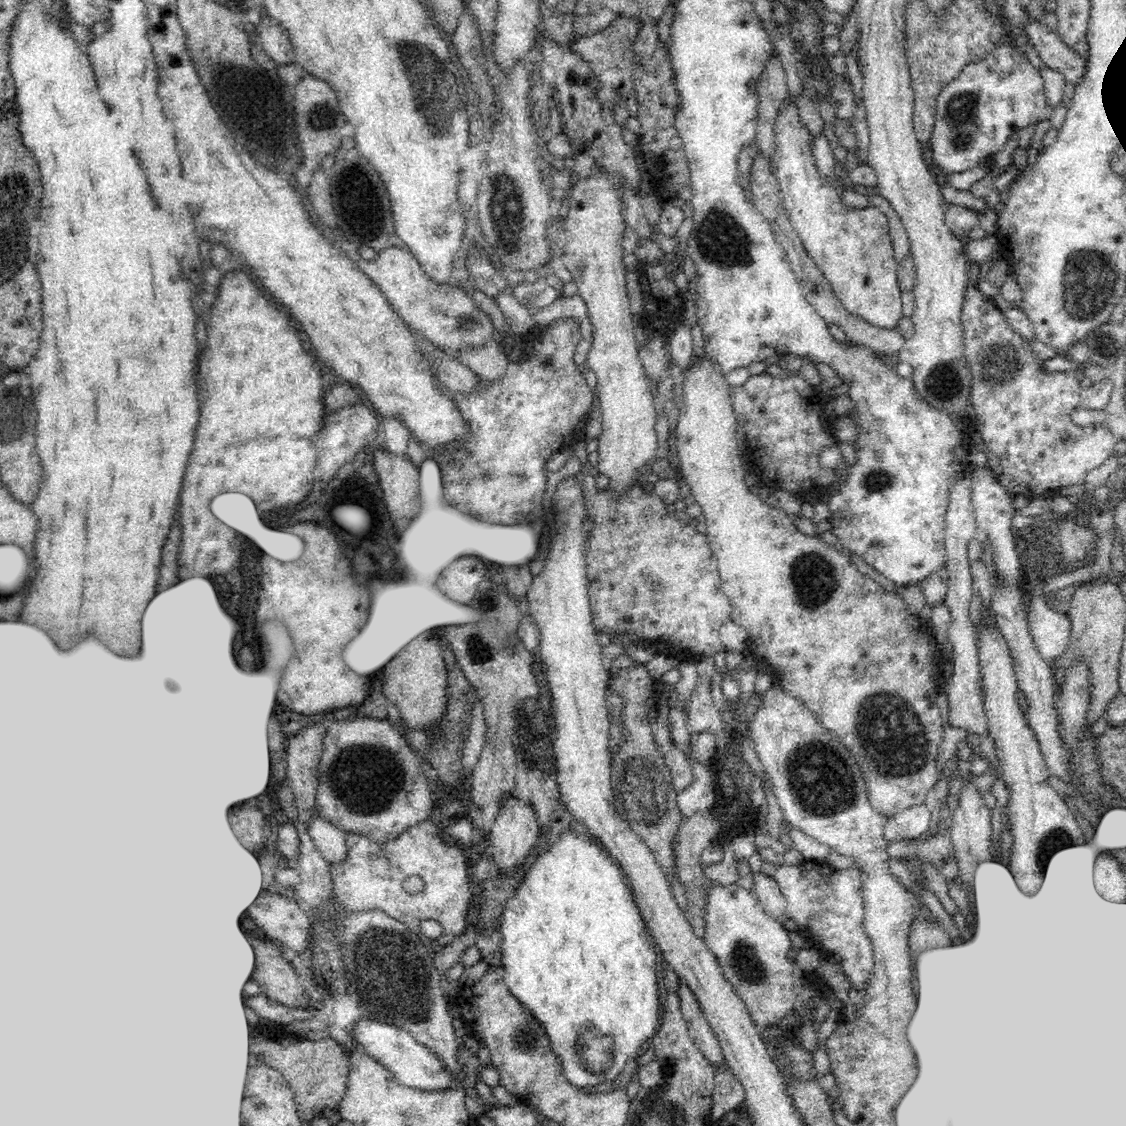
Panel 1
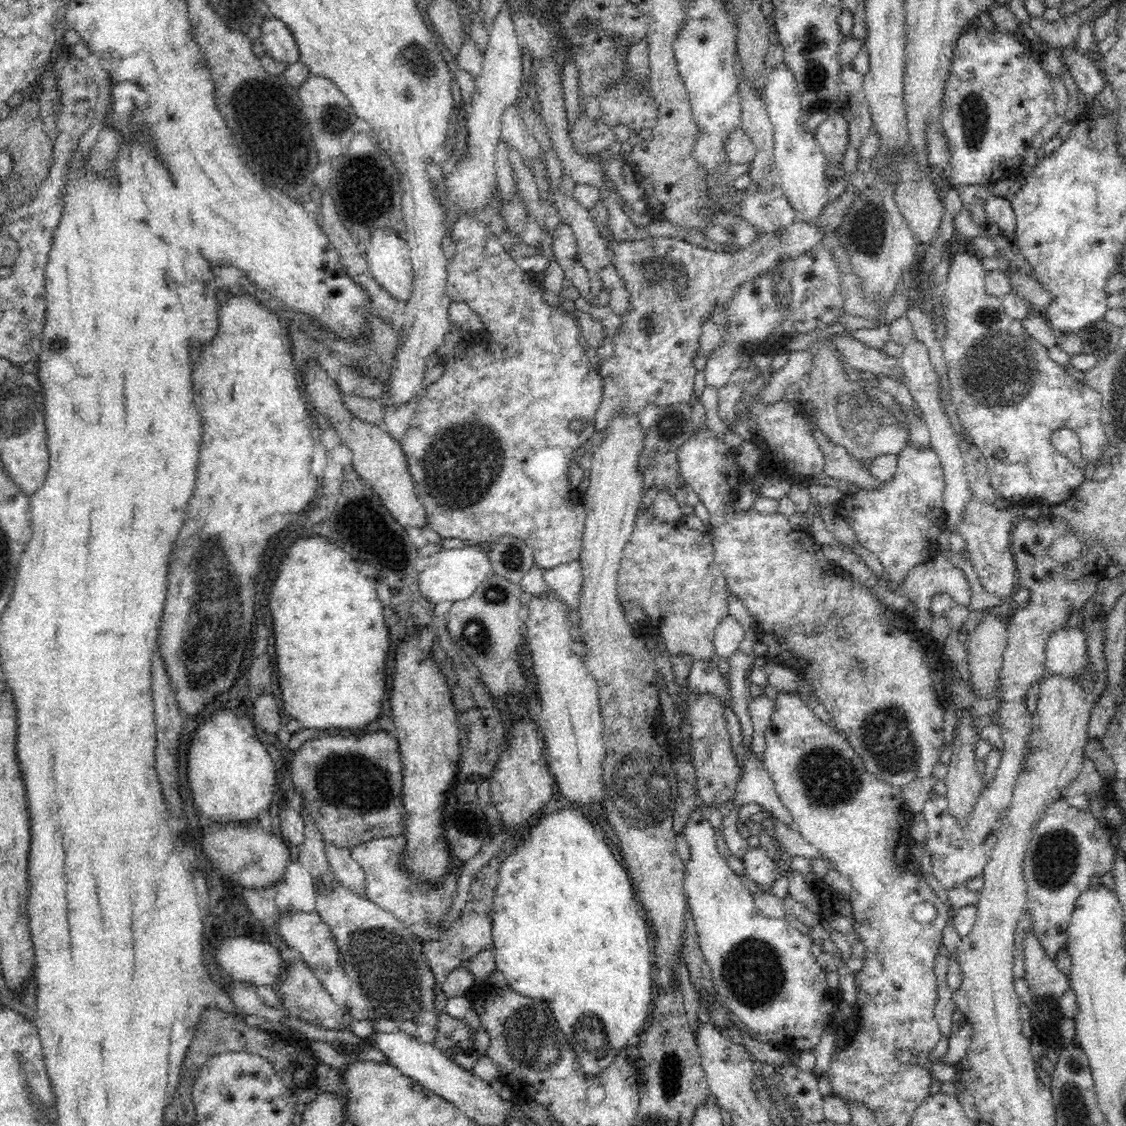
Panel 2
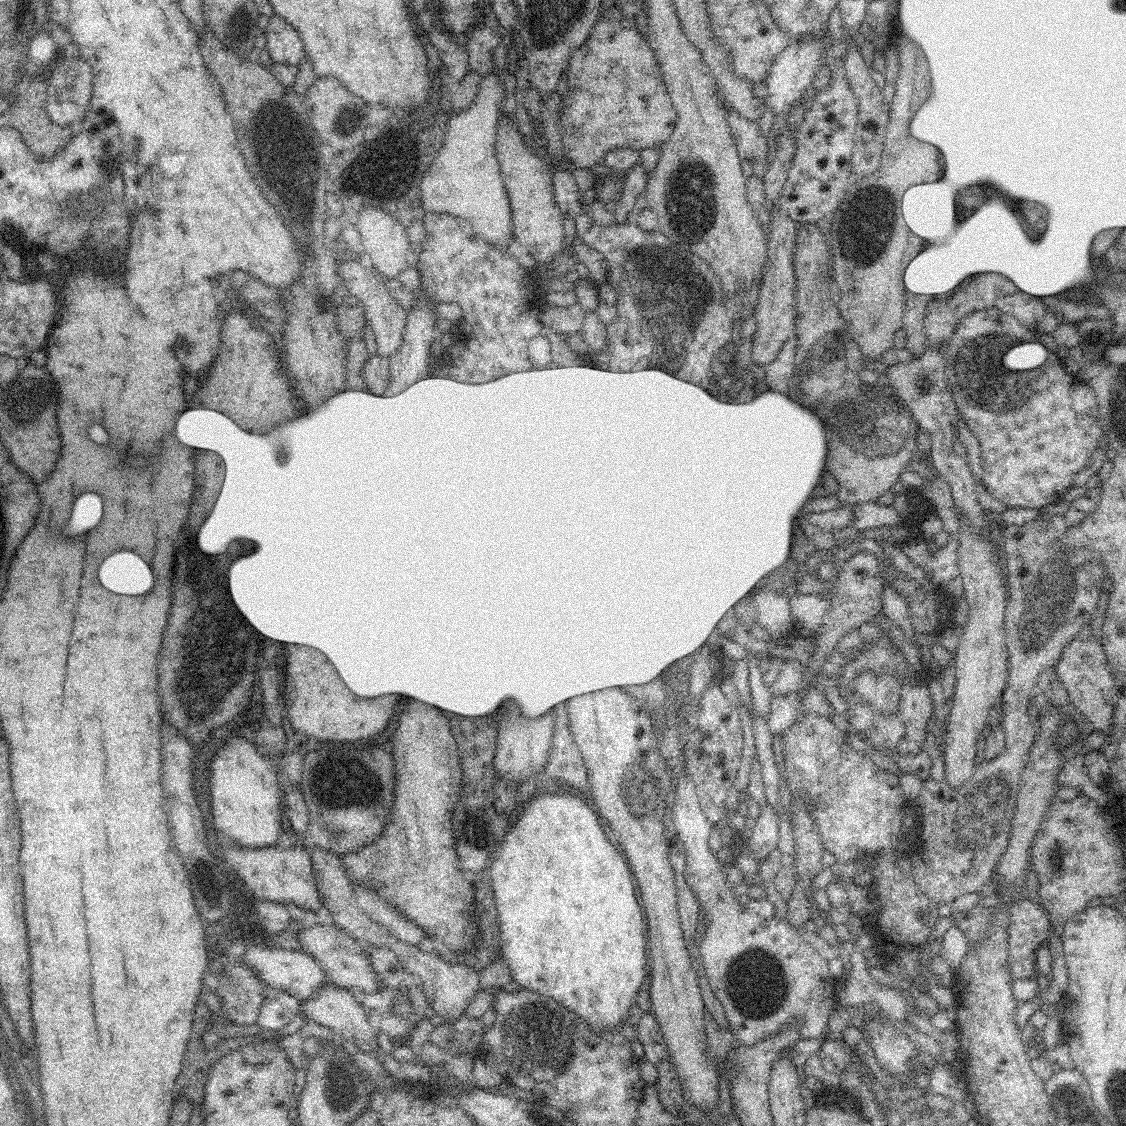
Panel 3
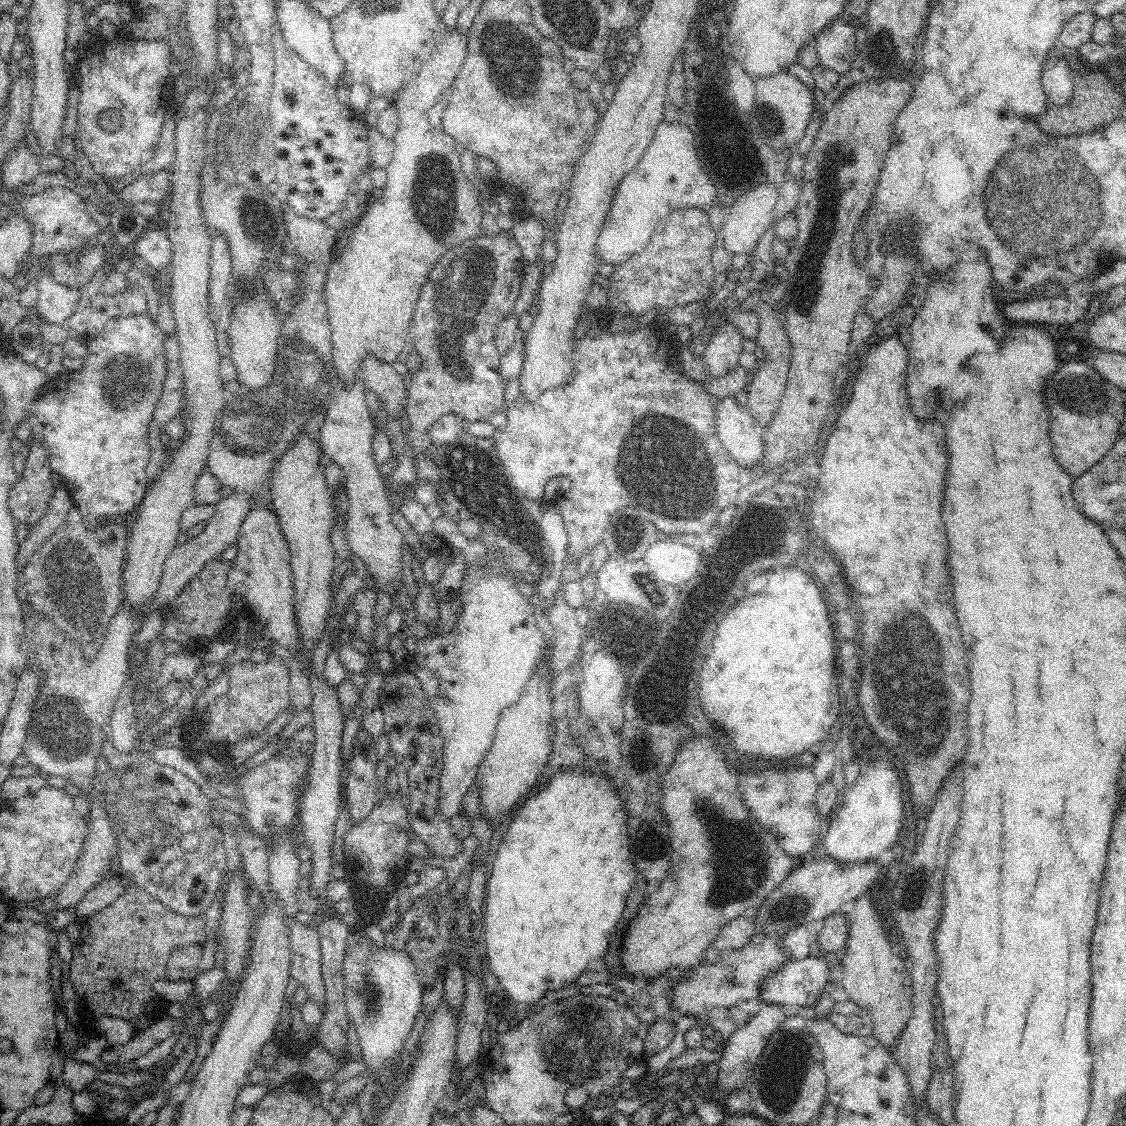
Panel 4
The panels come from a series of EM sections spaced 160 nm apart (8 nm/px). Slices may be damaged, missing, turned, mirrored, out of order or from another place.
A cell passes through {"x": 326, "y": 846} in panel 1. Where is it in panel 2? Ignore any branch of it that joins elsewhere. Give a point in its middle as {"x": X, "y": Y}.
{"x": 347, "y": 871}

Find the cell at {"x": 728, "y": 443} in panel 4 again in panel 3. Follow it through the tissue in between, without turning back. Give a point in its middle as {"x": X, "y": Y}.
{"x": 409, "y": 369}

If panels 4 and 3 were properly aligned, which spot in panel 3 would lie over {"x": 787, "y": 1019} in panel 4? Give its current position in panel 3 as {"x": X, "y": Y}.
{"x": 338, "y": 1019}

